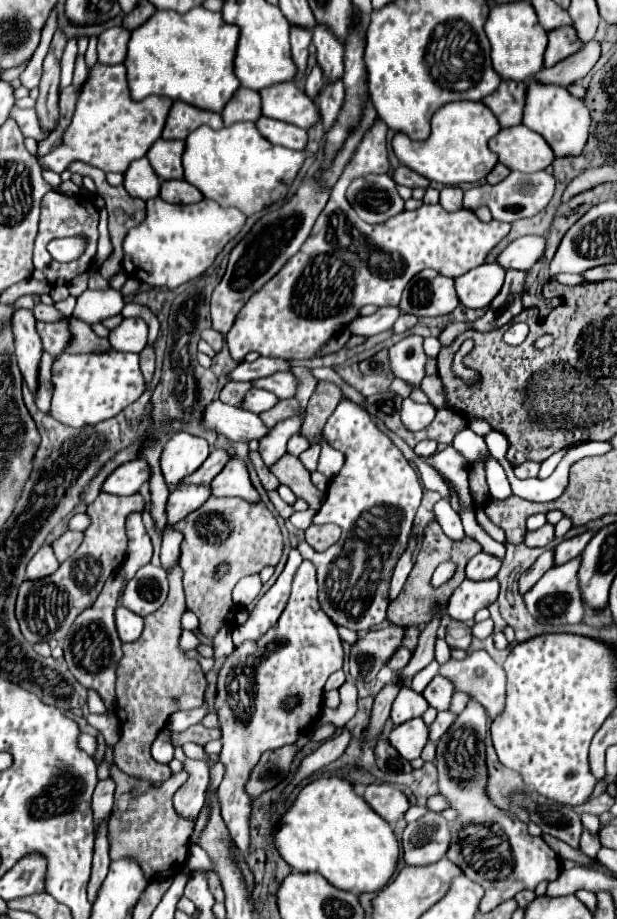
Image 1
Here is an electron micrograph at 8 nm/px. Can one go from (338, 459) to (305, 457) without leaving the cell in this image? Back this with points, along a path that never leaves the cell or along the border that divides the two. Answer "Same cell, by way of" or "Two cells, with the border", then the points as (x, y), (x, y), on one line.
Two cells, with the border (317, 470), (319, 457), (321, 454), (321, 446), (319, 443)

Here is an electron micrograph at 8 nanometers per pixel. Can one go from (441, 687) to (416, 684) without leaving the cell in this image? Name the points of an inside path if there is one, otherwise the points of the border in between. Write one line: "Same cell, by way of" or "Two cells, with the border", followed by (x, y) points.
Two cells, with the border (421, 694), (426, 689), (426, 686), (432, 681), (432, 678), (434, 678), (434, 676), (438, 674)

